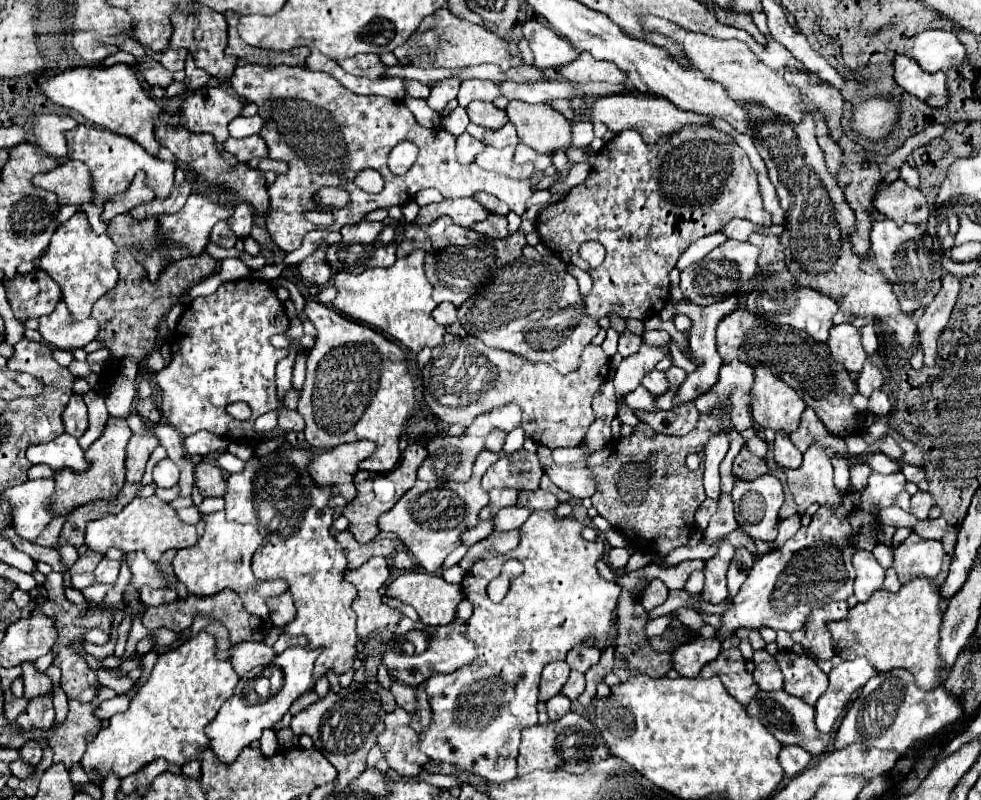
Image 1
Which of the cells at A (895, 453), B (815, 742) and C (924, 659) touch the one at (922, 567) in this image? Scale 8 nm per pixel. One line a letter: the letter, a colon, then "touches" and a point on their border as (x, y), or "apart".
A: apart
B: apart
C: touches (915, 578)

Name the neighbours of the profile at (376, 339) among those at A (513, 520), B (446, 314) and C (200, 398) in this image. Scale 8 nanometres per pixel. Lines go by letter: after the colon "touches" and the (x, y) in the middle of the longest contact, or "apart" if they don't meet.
A: apart
B: apart
C: touches (303, 418)

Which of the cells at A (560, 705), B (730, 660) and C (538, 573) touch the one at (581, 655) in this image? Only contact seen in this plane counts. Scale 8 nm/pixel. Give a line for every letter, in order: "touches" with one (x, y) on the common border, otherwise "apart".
A: apart
B: apart
C: touches (572, 648)

